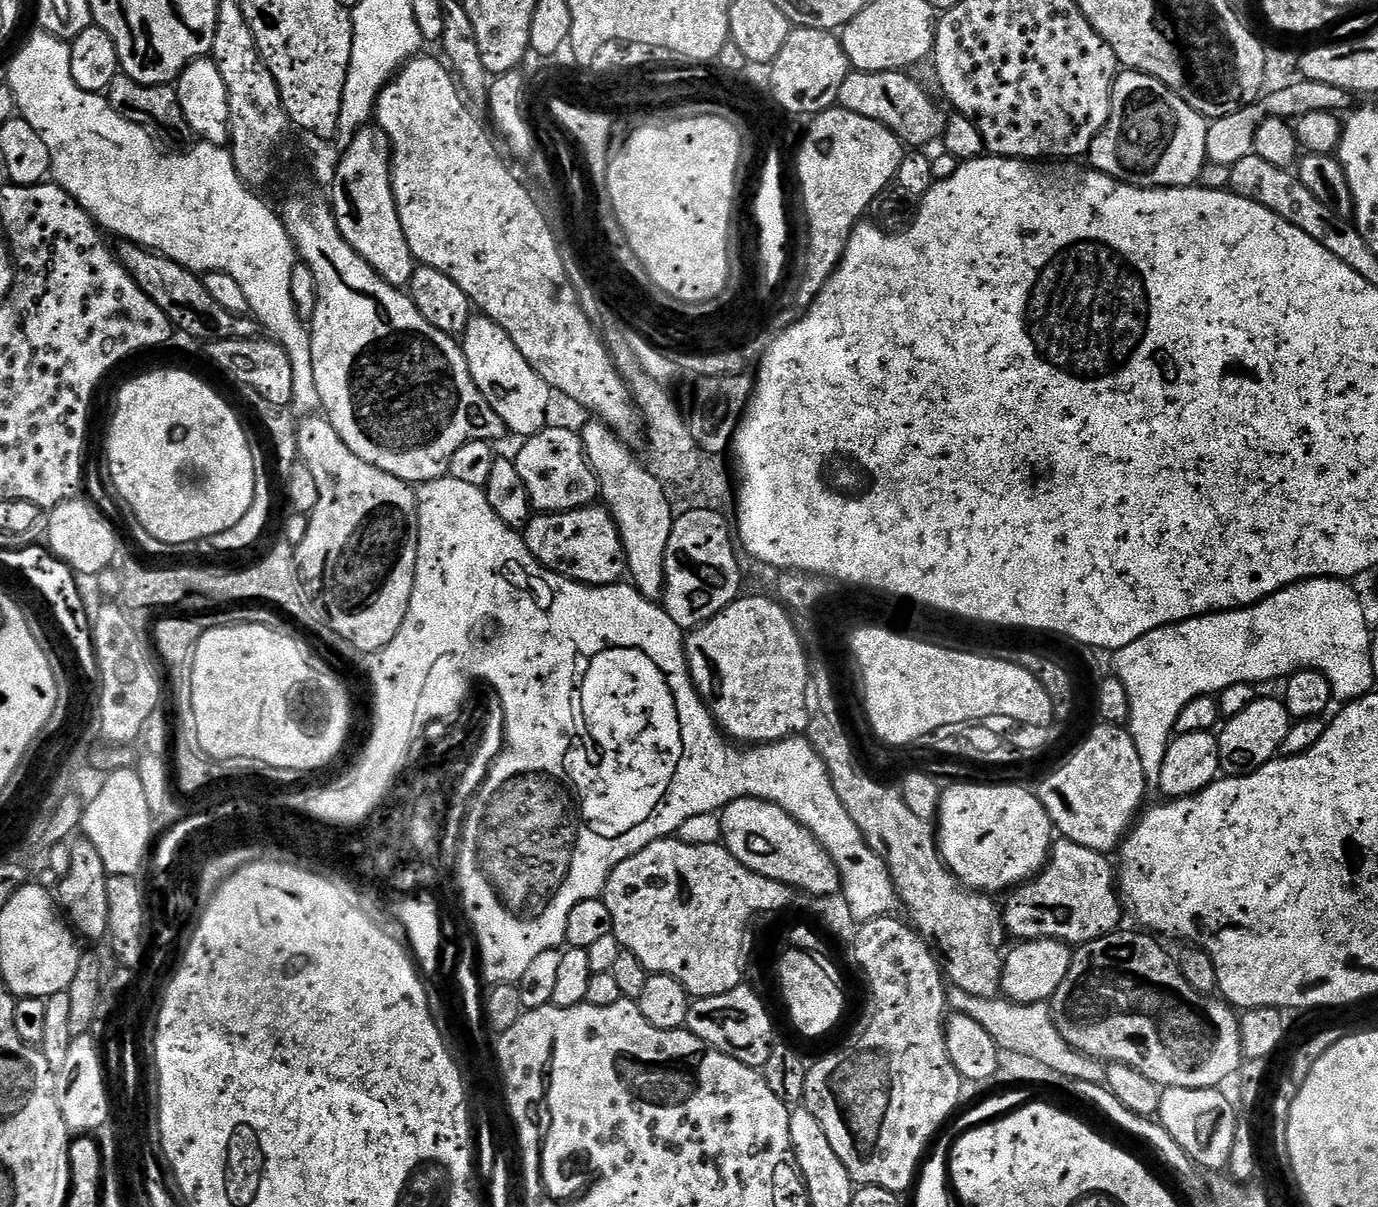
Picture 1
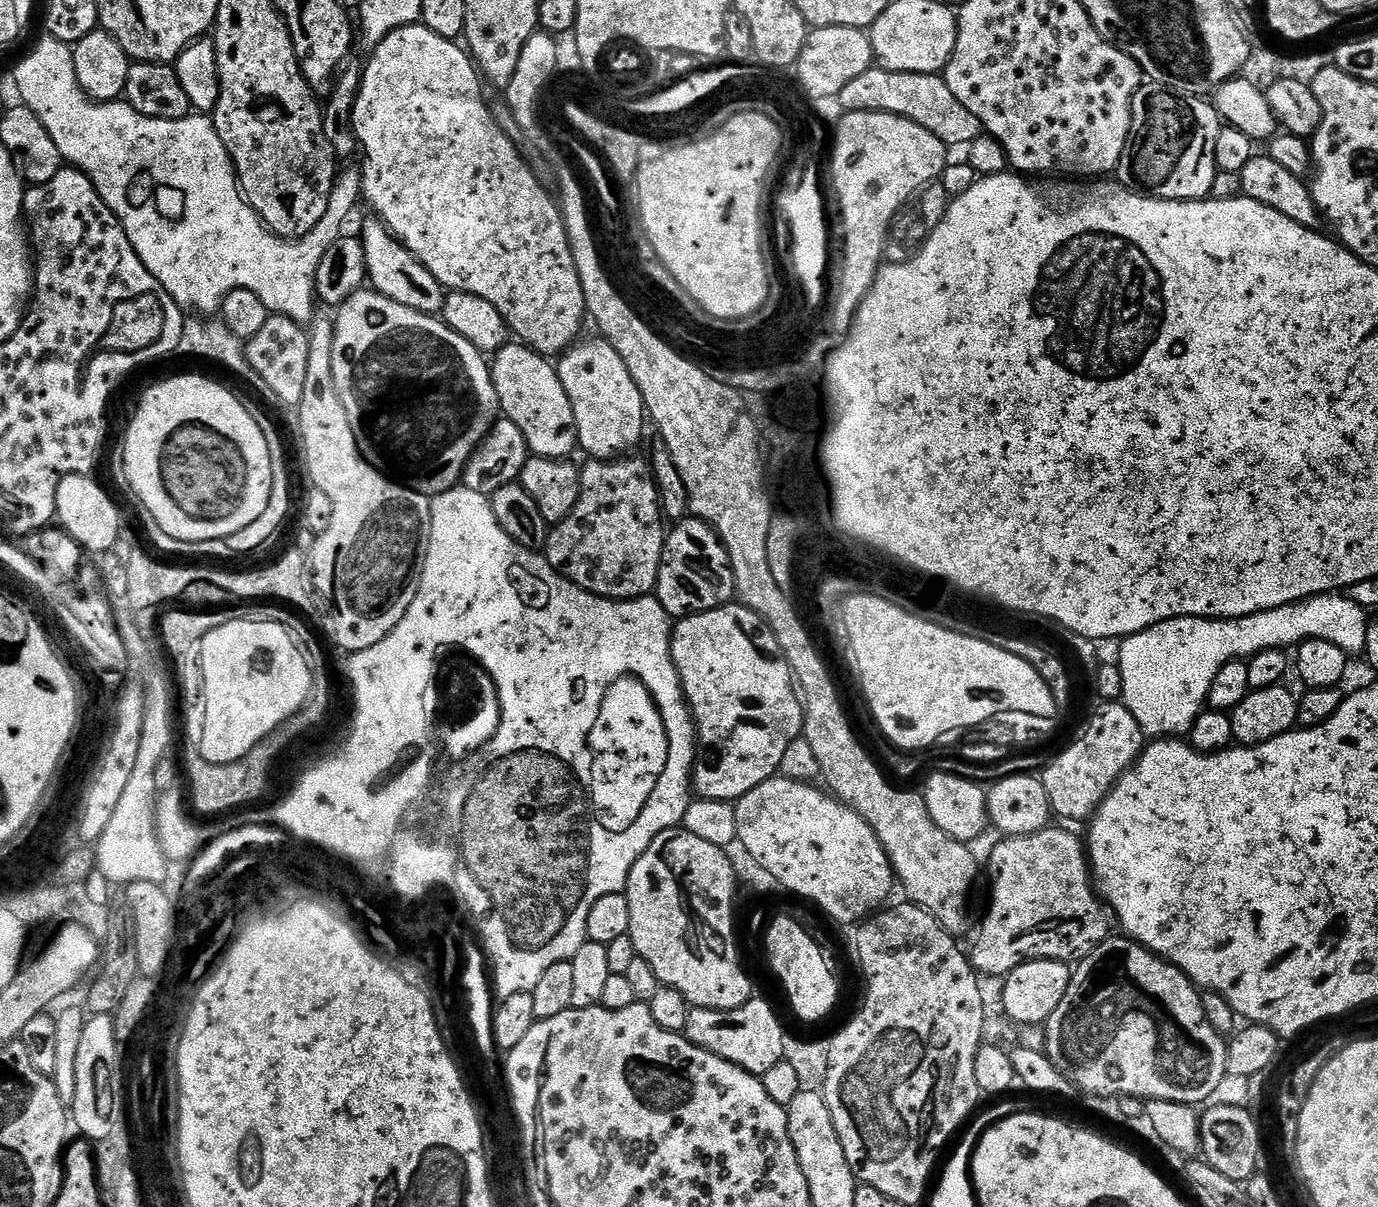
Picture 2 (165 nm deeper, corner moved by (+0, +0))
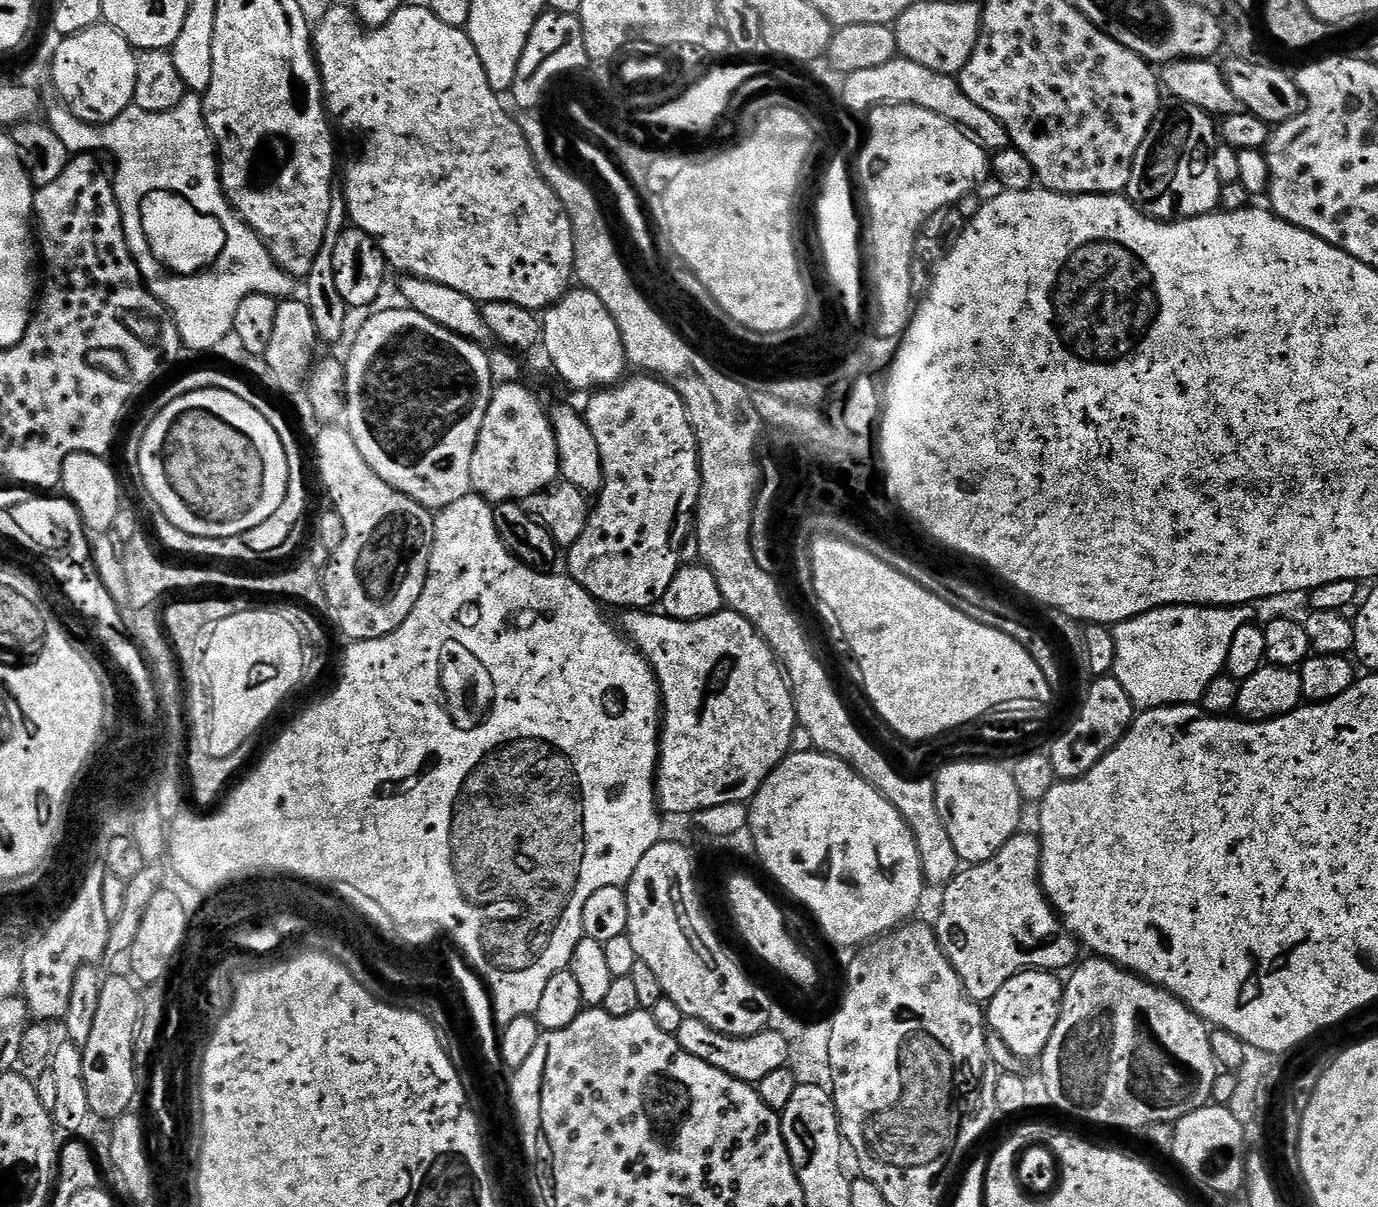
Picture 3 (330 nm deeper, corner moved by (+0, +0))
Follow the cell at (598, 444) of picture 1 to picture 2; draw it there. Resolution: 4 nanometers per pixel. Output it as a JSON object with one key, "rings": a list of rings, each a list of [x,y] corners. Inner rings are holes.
{"rings":[[[603,338],[595,339],[573,343],[559,357],[555,370],[574,410],[579,451],[589,452],[587,455],[593,460],[610,460],[635,449],[632,447],[644,432],[646,413],[642,394],[634,378],[630,378],[630,370],[626,370],[626,362],[622,362],[618,350]]]}

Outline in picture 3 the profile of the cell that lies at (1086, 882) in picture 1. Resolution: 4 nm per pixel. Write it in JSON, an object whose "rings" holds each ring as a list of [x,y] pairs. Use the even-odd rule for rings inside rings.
{"rings":[[[1021,830],[1015,836],[1010,838],[1010,842],[1006,842],[1006,846],[1002,846],[1002,850],[998,850],[998,854],[994,854],[994,858],[990,858],[981,864],[970,864],[961,867],[954,879],[943,889],[944,892],[944,909],[940,912],[940,921],[935,921],[934,927],[936,937],[940,939],[942,950],[948,956],[948,960],[954,966],[954,970],[964,982],[964,991],[971,999],[977,1002],[987,1002],[994,998],[994,994],[998,994],[998,990],[1002,990],[1002,986],[1010,978],[1014,978],[1019,972],[1027,972],[1029,970],[1060,970],[1056,968],[1071,969],[1073,965],[1081,959],[1082,945],[1071,932],[1068,931],[1068,925],[1060,919],[1057,911],[1053,908],[1048,895],[1044,893],[1043,886],[1040,885],[1040,837],[1033,834],[1032,836],[1027,830]]]}

